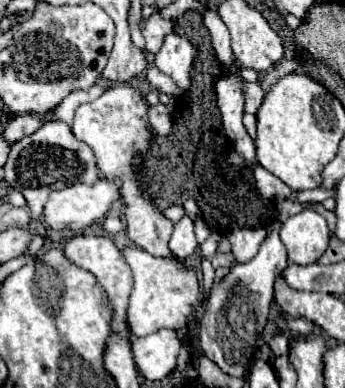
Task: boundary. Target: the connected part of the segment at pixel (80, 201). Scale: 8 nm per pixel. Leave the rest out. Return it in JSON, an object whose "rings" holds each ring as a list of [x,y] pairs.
{"rings":[[[98,177],[98,181],[94,185],[78,183],[78,185],[62,189],[62,191],[52,191],[52,195],[50,195],[50,199],[44,207],[42,217],[50,225],[50,229],[56,229],[56,231],[66,229],[66,231],[72,231],[72,233],[82,233],[82,229],[86,229],[92,223],[98,223],[100,219],[106,217],[112,203],[120,199],[120,189],[122,189],[120,179],[108,181],[106,177]]]}

